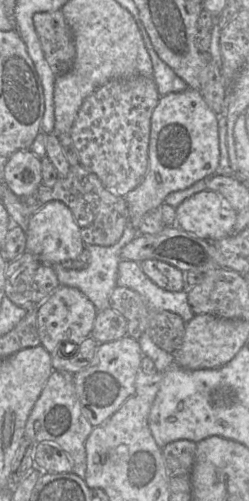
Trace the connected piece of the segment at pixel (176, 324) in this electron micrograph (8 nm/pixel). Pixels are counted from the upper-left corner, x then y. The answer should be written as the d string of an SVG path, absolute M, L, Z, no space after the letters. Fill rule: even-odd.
M117 286L109 299L109 308L124 316L127 335L136 340L147 333L161 349L174 353L183 341L184 320L176 313L149 308L136 291Z

